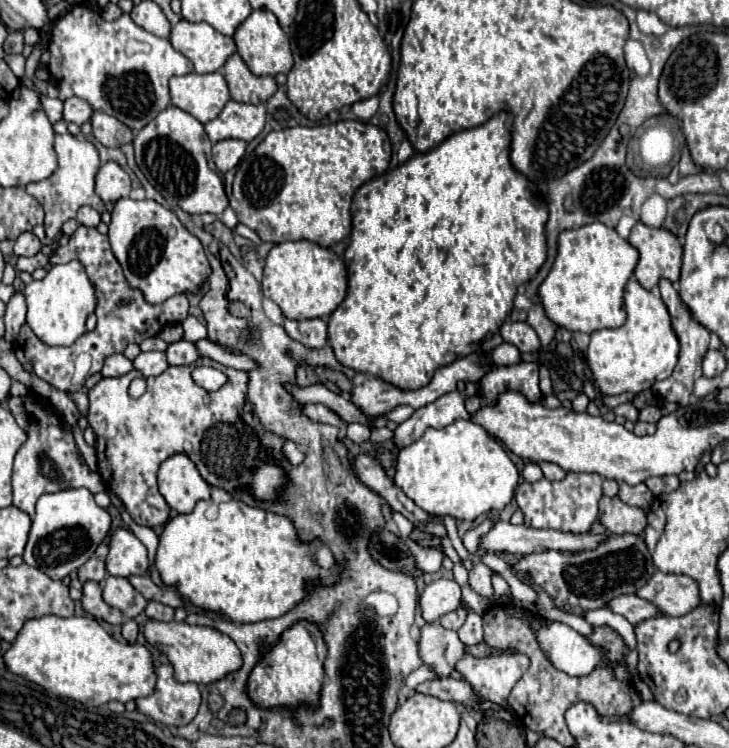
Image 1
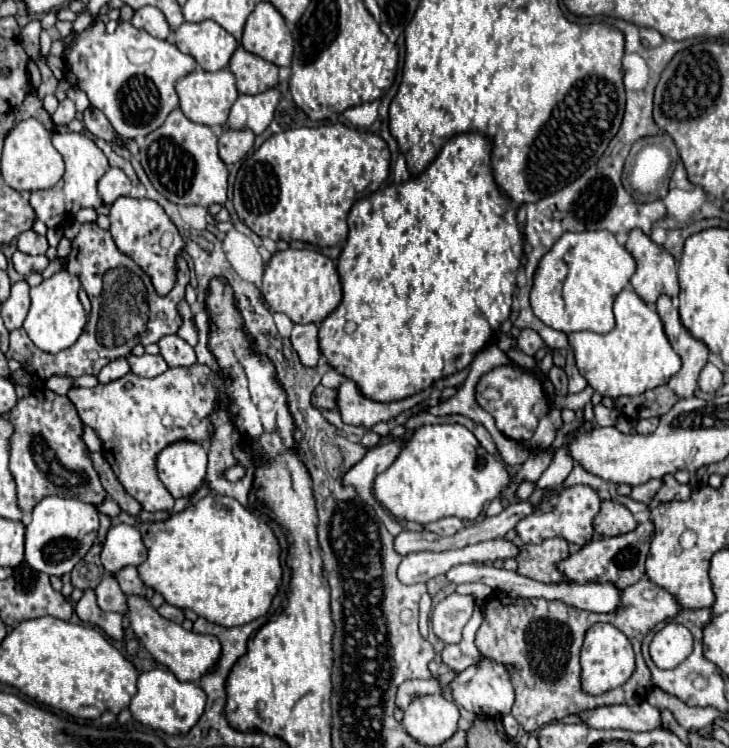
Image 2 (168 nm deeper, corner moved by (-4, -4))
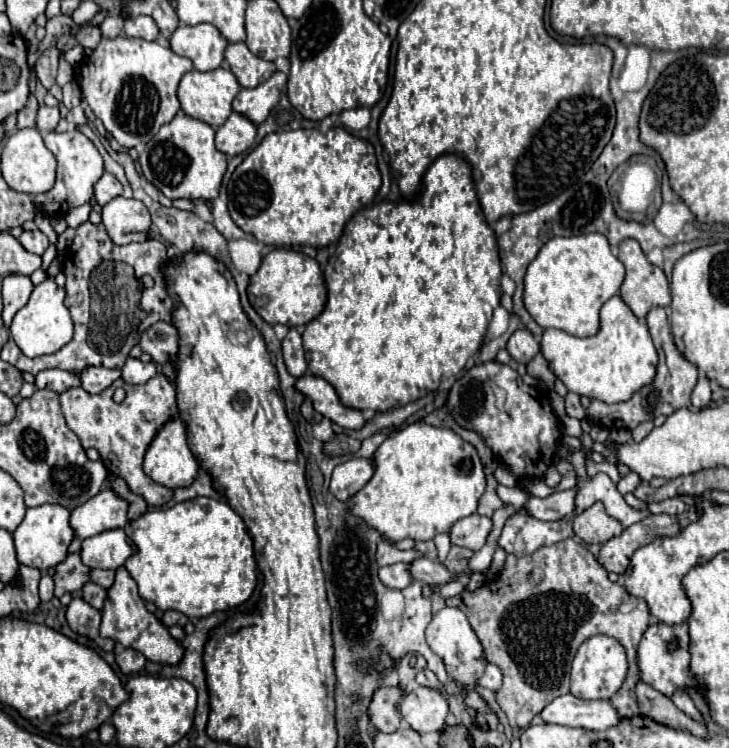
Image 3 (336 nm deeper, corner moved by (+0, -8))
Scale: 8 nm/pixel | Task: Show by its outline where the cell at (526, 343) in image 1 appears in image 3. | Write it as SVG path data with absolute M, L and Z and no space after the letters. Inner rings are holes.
M520 329L516 331L510 339L508 339L508 345L506 345L510 357L518 363L528 363L538 351L540 351L540 343L536 341L536 337L526 331L526 329Z

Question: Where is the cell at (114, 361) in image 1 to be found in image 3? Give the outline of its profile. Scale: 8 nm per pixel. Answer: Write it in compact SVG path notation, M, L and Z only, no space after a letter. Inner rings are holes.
M88 367L80 375L82 389L88 393L100 393L110 387L116 379L120 379L120 369L106 369L106 367Z

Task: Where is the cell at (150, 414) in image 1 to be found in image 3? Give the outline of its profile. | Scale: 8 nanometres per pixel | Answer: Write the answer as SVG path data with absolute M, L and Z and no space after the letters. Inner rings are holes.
M158 373L142 385L128 385L122 379L118 379L108 389L96 395L84 391L82 387L74 387L60 395L60 405L68 427L78 435L82 447L96 447L106 469L122 477L132 493L144 497L146 503L152 507L160 507L172 499L172 491L164 489L162 485L156 485L142 469L142 461L150 443L154 441L158 431L172 417L178 415L176 389L164 373ZM116 387L126 389L126 399L122 403L116 403L112 399Z

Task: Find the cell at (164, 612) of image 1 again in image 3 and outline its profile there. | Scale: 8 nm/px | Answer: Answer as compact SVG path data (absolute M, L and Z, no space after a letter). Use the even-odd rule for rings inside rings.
M164 611L162 623L164 623L166 627L172 627L172 625L180 625L180 627L184 627L184 625L188 623L188 617L182 615L182 613L178 613L178 611Z

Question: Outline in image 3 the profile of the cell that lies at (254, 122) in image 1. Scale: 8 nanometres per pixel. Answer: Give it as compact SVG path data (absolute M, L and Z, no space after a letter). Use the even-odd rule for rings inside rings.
M276 71L268 81L260 83L258 87L242 89L232 103L232 111L248 117L254 125L262 125L264 119L270 115L270 111L278 105L284 87L286 75Z

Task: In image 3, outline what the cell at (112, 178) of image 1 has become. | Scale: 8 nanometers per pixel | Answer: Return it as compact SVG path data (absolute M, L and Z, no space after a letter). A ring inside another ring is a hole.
M104 173L100 177L100 181L96 183L96 187L94 187L94 193L96 193L94 195L96 203L98 205L106 205L110 199L122 195L122 185L120 185L120 181L112 173Z

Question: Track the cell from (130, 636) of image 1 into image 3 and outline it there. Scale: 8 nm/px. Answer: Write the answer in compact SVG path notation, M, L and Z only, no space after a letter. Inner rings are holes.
M124 649L120 655L116 655L116 663L122 669L122 673L136 673L144 667L146 657L134 649Z

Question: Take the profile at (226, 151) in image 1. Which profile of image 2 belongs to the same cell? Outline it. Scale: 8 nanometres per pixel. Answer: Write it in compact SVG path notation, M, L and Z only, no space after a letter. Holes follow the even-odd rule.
M226 129L218 139L220 159L224 159L226 165L240 161L252 149L254 137L256 135L250 129Z

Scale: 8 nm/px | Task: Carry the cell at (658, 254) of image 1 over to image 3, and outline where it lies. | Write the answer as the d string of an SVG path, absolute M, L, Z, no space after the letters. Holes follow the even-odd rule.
M624 239L620 243L618 259L626 267L626 279L620 287L620 297L636 317L644 319L652 307L670 305L672 297L664 271L646 259L636 239Z

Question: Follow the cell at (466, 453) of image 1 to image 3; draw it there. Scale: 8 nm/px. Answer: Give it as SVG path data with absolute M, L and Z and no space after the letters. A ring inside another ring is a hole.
M416 421L398 431L394 437L388 437L374 453L374 463L374 477L356 493L356 497L352 497L352 513L376 527L390 541L400 541L404 537L426 541L436 533L446 533L450 523L476 513L478 501L486 491L484 465L480 463L476 449L452 429L432 427L424 421Z

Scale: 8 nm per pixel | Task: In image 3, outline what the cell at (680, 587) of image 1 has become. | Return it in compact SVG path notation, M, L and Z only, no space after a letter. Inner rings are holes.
M566 539L556 545L540 547L538 551L530 555L508 555L504 569L500 571L500 577L494 581L486 581L476 591L462 591L460 595L446 601L448 605L454 605L462 609L478 635L484 657L498 665L504 679L502 687L496 691L496 701L506 713L510 727L514 729L526 729L532 719L556 697L568 693L570 683L570 663L576 653L576 649L598 631L612 631L612 637L616 637L630 659L630 673L620 687L620 691L614 695L614 707L620 709L620 715L630 719L638 715L638 703L636 703L636 683L640 681L640 669L636 667L636 643L640 643L644 631L650 625L648 605L644 599L636 599L634 595L628 595L620 583L612 583L608 579L608 573L604 567L598 565L596 557L580 545L576 539Z

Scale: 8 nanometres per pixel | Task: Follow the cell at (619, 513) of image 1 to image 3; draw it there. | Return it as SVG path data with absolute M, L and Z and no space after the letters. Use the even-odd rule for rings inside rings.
M594 503L590 509L586 509L584 513L576 515L572 521L574 533L578 539L582 539L584 543L606 543L612 537L618 537L624 527L618 519L612 519L602 503Z

